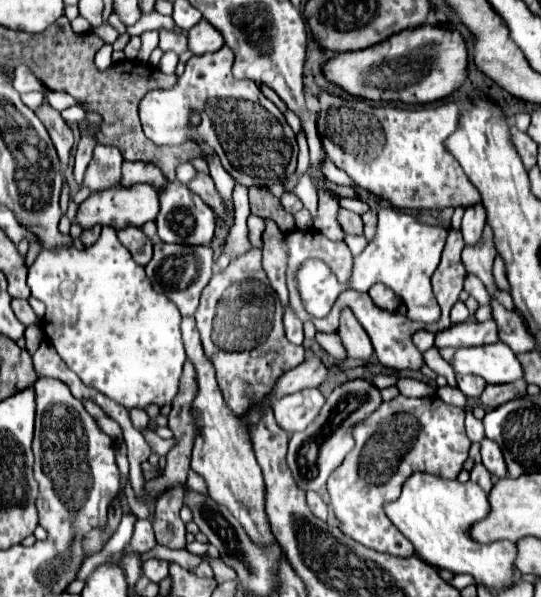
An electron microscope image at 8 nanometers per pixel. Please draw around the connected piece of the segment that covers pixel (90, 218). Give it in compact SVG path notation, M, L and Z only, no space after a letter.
M136 184L130 188L108 188L102 192L94 192L88 200L84 200L78 208L76 222L82 228L92 228L94 224L100 226L112 226L112 228L124 228L124 226L142 226L150 220L156 220L160 212L160 190L150 184Z

